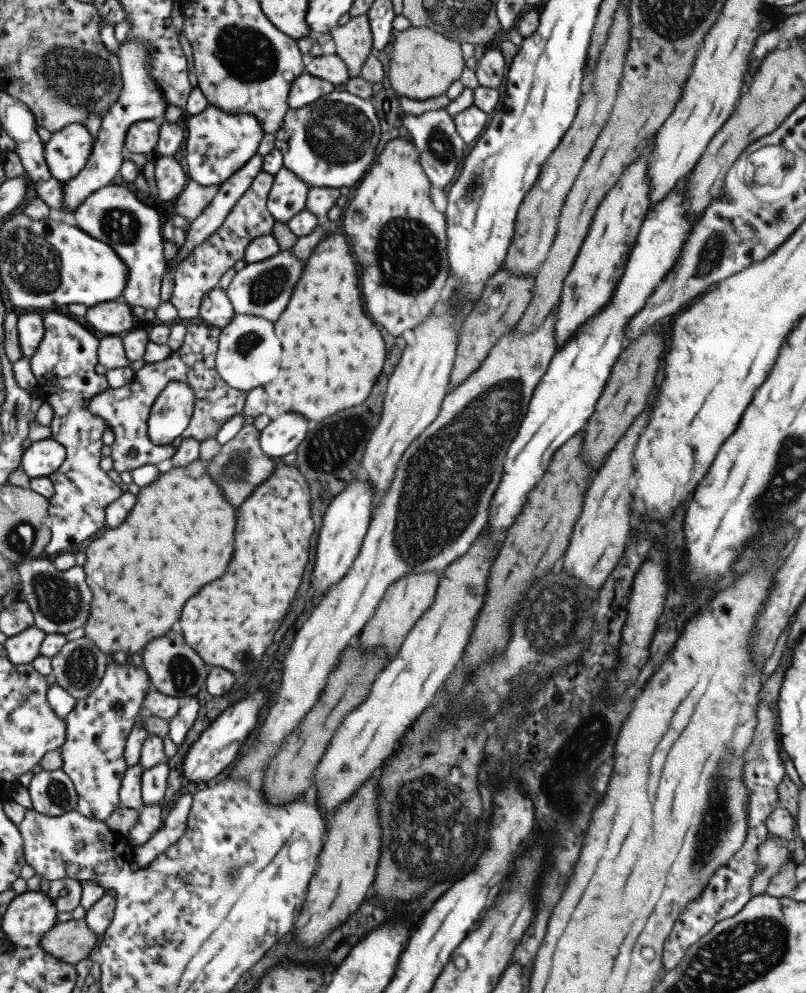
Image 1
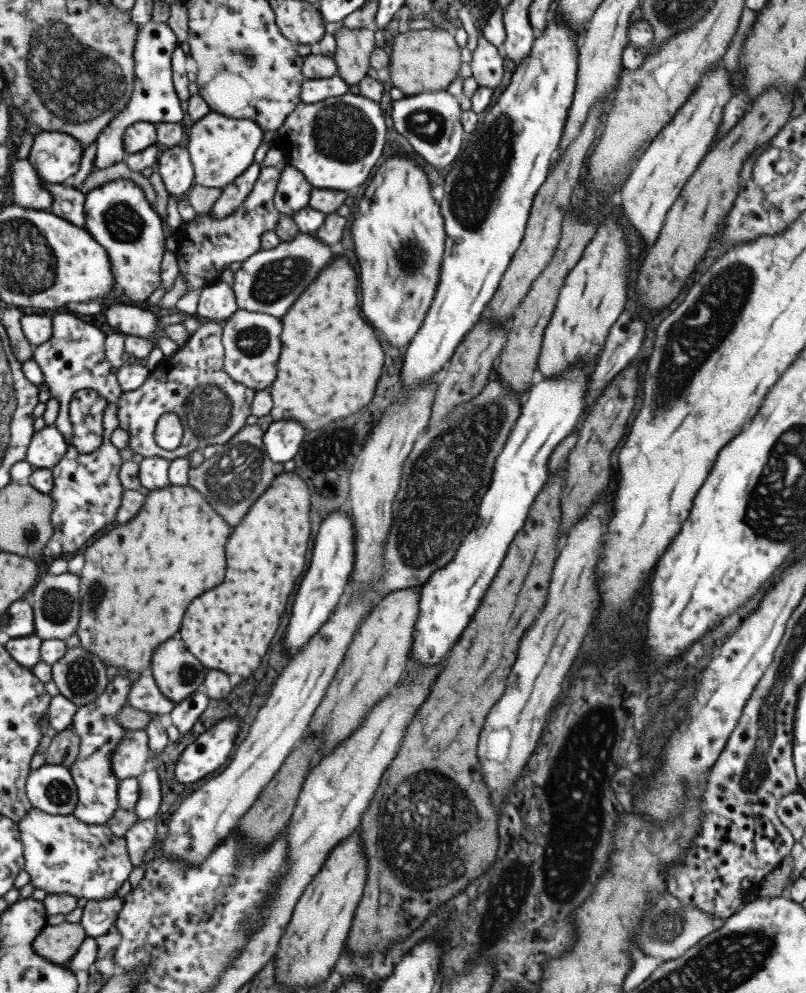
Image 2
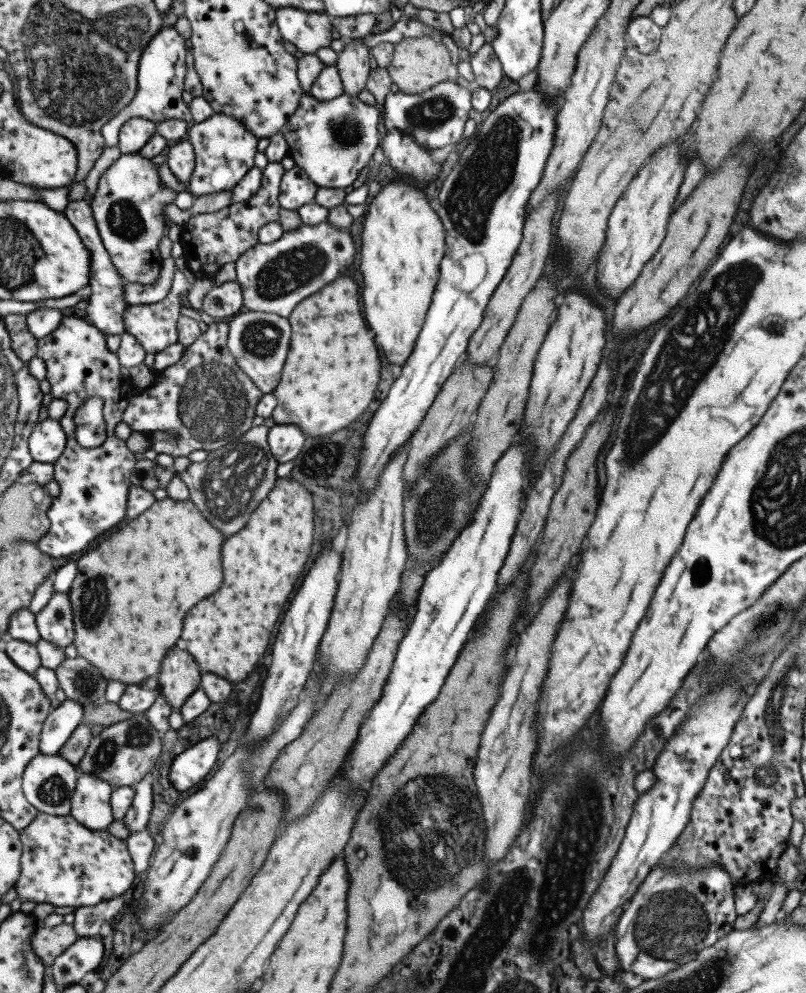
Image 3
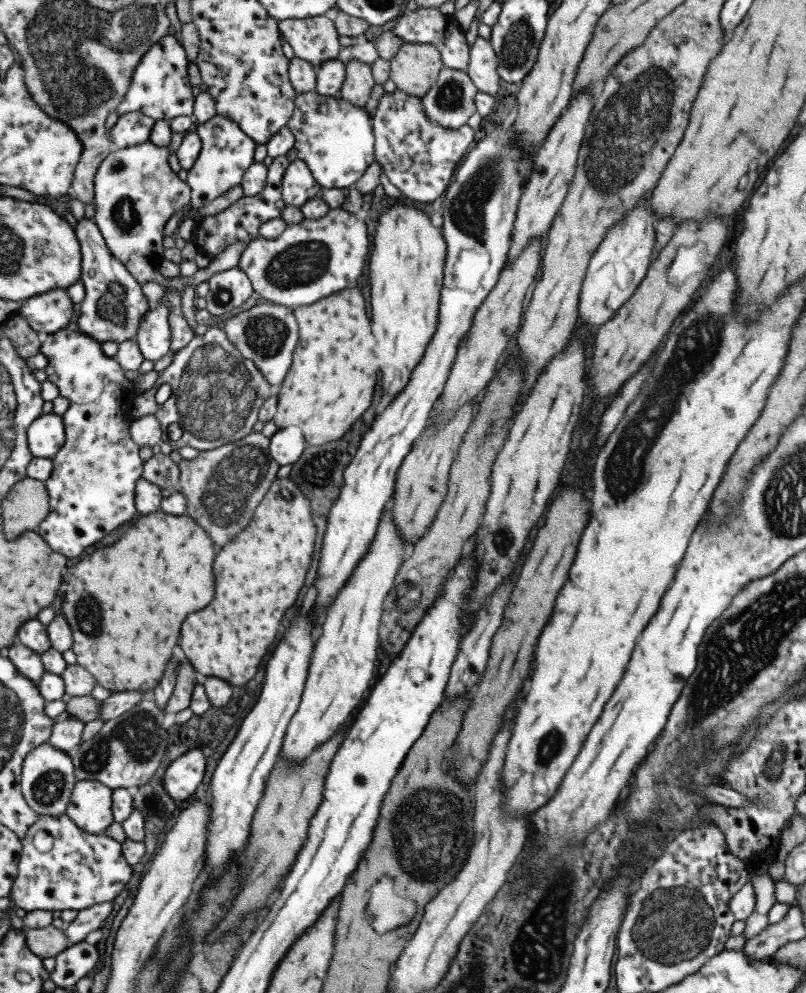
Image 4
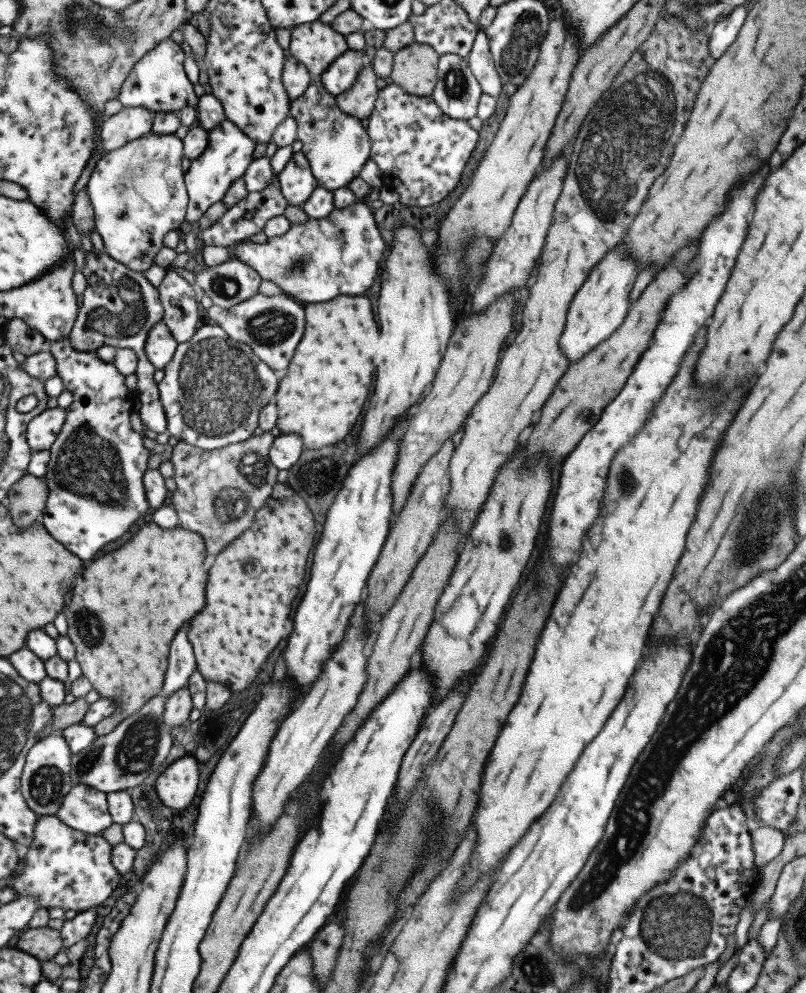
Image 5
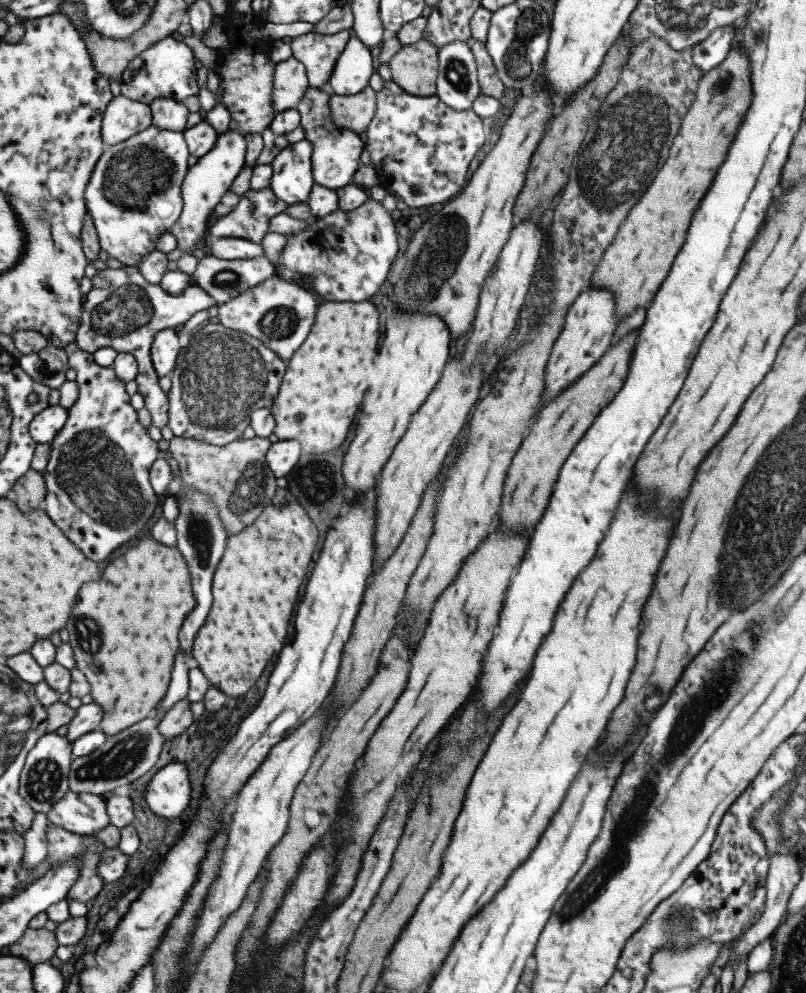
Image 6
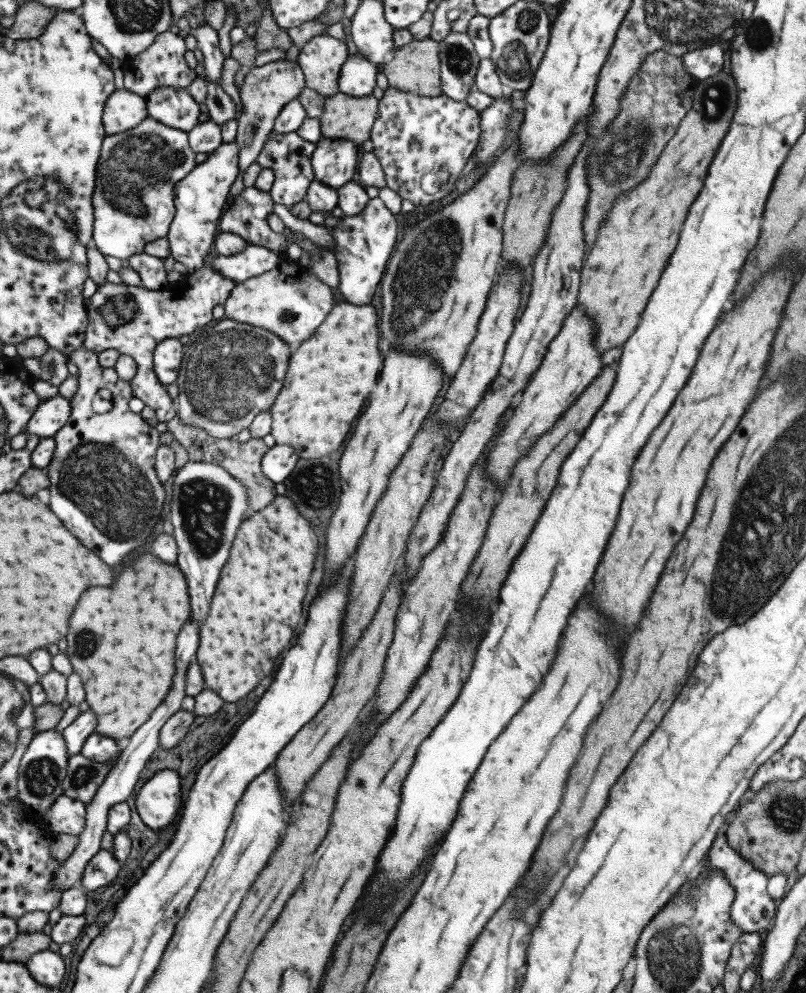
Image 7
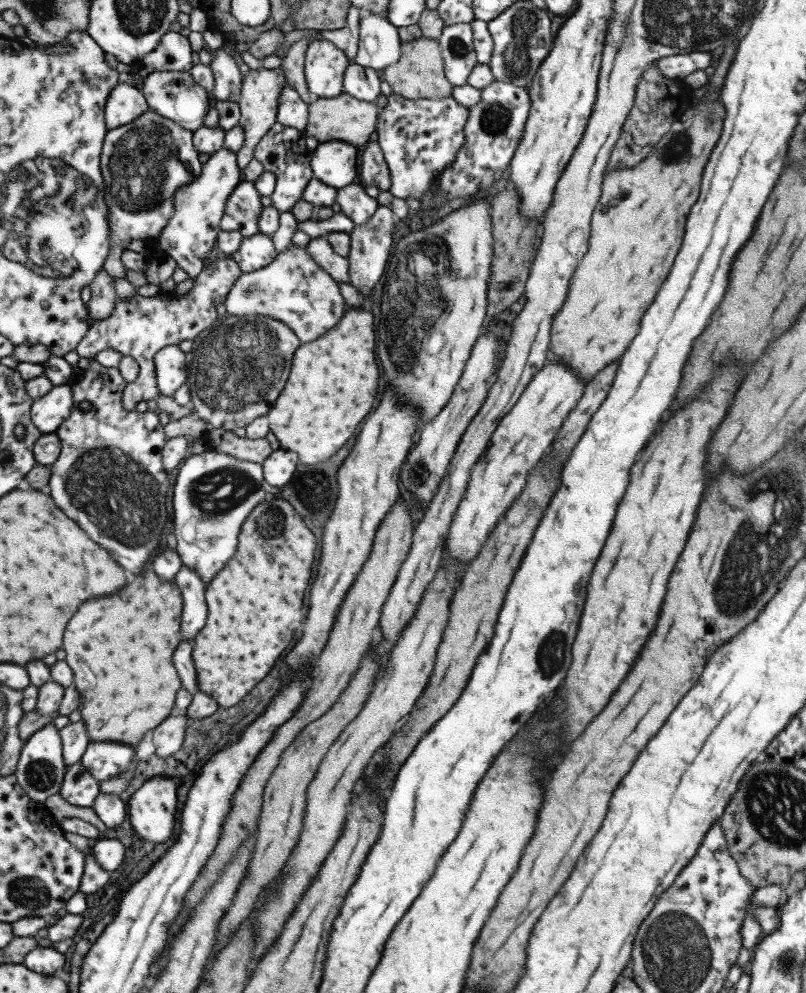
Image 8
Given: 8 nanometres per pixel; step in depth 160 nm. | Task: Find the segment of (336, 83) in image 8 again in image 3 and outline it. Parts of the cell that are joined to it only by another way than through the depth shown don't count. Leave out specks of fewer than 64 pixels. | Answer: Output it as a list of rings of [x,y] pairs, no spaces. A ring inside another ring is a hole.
[[[285,7],[278,10],[278,25],[283,39],[292,43],[296,50],[304,55],[315,55],[319,48],[329,47],[331,44],[332,19],[323,12],[307,12],[295,7]]]

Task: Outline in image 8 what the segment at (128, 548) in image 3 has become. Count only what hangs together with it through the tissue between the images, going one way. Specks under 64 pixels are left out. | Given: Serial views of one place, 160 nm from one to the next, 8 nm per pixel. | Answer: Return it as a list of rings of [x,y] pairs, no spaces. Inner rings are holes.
[[[147,570],[143,576],[135,576],[123,592],[87,600],[75,620],[71,620],[63,648],[67,650],[67,662],[75,670],[75,684],[82,694],[80,712],[92,741],[113,741],[135,747],[149,730],[155,730],[171,716],[177,692],[181,690],[181,678],[173,664],[175,650],[181,642],[181,592],[175,581],[165,582],[155,570]]]

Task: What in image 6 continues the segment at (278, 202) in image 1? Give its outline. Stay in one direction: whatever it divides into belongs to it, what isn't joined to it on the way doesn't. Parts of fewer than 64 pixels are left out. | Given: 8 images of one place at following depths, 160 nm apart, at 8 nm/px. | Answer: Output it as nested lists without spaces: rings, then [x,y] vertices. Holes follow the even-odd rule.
[[[305,138],[288,144],[272,160],[274,174],[270,187],[285,202],[305,203],[310,198],[316,183],[313,151],[313,143]]]

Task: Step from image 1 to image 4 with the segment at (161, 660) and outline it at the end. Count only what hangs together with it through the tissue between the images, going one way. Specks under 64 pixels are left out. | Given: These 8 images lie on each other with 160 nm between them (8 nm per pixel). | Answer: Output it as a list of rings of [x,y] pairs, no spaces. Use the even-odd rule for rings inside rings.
[[[187,660],[179,664],[177,678],[173,696],[165,710],[169,714],[190,708],[195,687],[202,680],[199,673],[193,670],[191,662],[187,662]]]

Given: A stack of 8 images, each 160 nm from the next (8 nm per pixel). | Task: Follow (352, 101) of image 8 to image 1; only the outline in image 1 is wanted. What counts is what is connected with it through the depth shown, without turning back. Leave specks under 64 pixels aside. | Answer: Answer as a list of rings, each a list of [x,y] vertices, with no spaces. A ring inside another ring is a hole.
[[[366,13],[346,18],[329,34],[335,46],[334,55],[344,62],[350,78],[359,77],[371,50],[371,32],[369,32]]]

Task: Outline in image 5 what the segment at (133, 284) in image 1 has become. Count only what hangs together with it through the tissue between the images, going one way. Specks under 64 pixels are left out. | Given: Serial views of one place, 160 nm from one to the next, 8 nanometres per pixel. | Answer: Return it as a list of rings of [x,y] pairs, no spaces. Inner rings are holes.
[[[150,132],[103,155],[92,172],[87,187],[104,251],[135,272],[153,267],[165,236],[186,221],[190,194],[181,166],[185,157],[183,139]],[[167,267],[167,270],[163,282],[158,286],[165,307],[163,322],[167,323],[178,342],[187,342],[197,332],[199,324],[199,302],[195,298],[197,294],[192,284],[172,270],[172,267]]]

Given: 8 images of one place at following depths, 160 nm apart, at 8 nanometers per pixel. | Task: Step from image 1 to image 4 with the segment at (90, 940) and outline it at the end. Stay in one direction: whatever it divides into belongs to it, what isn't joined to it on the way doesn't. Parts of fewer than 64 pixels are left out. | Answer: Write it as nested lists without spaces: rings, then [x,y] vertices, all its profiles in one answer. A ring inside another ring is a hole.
[[[65,927],[28,929],[26,931],[30,949],[42,958],[55,958],[60,952],[71,948],[74,944],[66,933]]]

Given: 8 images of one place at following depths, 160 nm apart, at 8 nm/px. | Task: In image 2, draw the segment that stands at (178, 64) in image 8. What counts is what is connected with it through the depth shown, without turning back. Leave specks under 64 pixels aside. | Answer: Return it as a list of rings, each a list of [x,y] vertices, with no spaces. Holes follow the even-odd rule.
[[[150,20],[141,27],[135,46],[135,84],[134,95],[123,112],[117,115],[106,130],[96,140],[97,151],[94,159],[95,171],[105,169],[127,157],[123,148],[123,134],[136,122],[181,122],[185,118],[185,110],[174,85],[173,56],[181,42],[177,34],[167,22]]]

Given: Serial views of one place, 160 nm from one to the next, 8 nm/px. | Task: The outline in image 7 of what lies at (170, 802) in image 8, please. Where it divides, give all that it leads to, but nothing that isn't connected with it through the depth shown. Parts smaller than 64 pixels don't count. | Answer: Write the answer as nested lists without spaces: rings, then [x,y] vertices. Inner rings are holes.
[[[163,770],[156,774],[151,780],[148,780],[137,795],[136,805],[140,817],[145,820],[145,824],[149,828],[161,830],[165,826],[169,826],[171,822],[177,820],[179,810],[184,808],[183,804],[183,788],[181,788],[181,776],[175,770]]]

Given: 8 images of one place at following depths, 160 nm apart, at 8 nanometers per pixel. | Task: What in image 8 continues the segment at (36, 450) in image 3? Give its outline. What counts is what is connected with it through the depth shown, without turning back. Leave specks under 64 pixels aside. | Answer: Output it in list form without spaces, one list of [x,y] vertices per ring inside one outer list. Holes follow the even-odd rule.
[[[59,385],[49,394],[34,399],[32,420],[42,433],[56,432],[70,418],[74,406],[73,386]]]

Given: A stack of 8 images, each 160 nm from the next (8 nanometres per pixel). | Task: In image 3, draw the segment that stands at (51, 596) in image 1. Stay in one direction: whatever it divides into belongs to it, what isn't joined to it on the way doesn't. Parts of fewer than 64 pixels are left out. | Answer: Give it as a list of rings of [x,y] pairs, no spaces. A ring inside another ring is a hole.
[[[54,591],[49,602],[37,614],[37,624],[44,640],[61,648],[74,644],[76,628],[70,594]]]

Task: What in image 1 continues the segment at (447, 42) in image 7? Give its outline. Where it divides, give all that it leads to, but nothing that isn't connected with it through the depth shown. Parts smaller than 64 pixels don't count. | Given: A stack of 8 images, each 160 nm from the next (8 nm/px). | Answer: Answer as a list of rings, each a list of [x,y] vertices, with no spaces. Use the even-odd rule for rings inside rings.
[[[444,109],[429,110],[421,115],[404,113],[401,124],[411,134],[411,142],[418,150],[419,165],[433,188],[445,188],[456,178],[461,160],[468,147],[456,133],[452,118]]]

